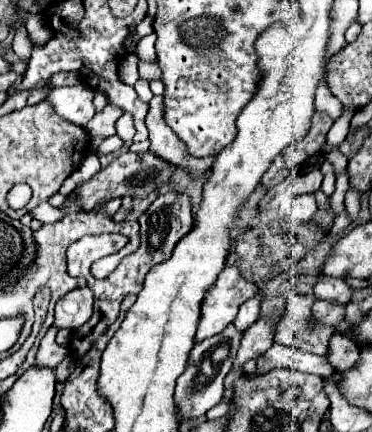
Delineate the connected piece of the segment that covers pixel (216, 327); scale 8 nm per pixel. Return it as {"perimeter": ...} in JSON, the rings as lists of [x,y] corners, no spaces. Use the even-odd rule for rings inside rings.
{"perimeter":[[[226,266],[222,274],[218,274],[214,288],[210,288],[202,300],[202,314],[194,342],[202,342],[214,334],[220,334],[228,324],[234,322],[238,306],[250,300],[254,294],[258,294],[258,288],[246,282],[238,268]]]}

